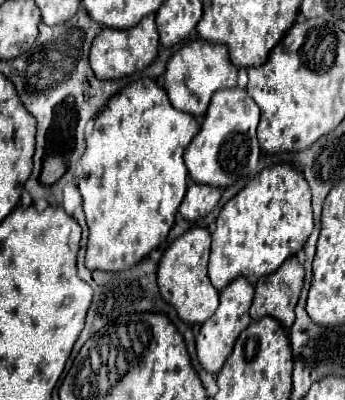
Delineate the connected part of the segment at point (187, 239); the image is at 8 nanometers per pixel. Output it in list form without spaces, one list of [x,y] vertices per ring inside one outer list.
[[[194,226],[178,236],[164,252],[158,264],[158,288],[162,298],[172,304],[178,316],[188,324],[206,322],[218,306],[218,290],[208,278],[208,256],[210,256],[210,232],[204,226]]]

